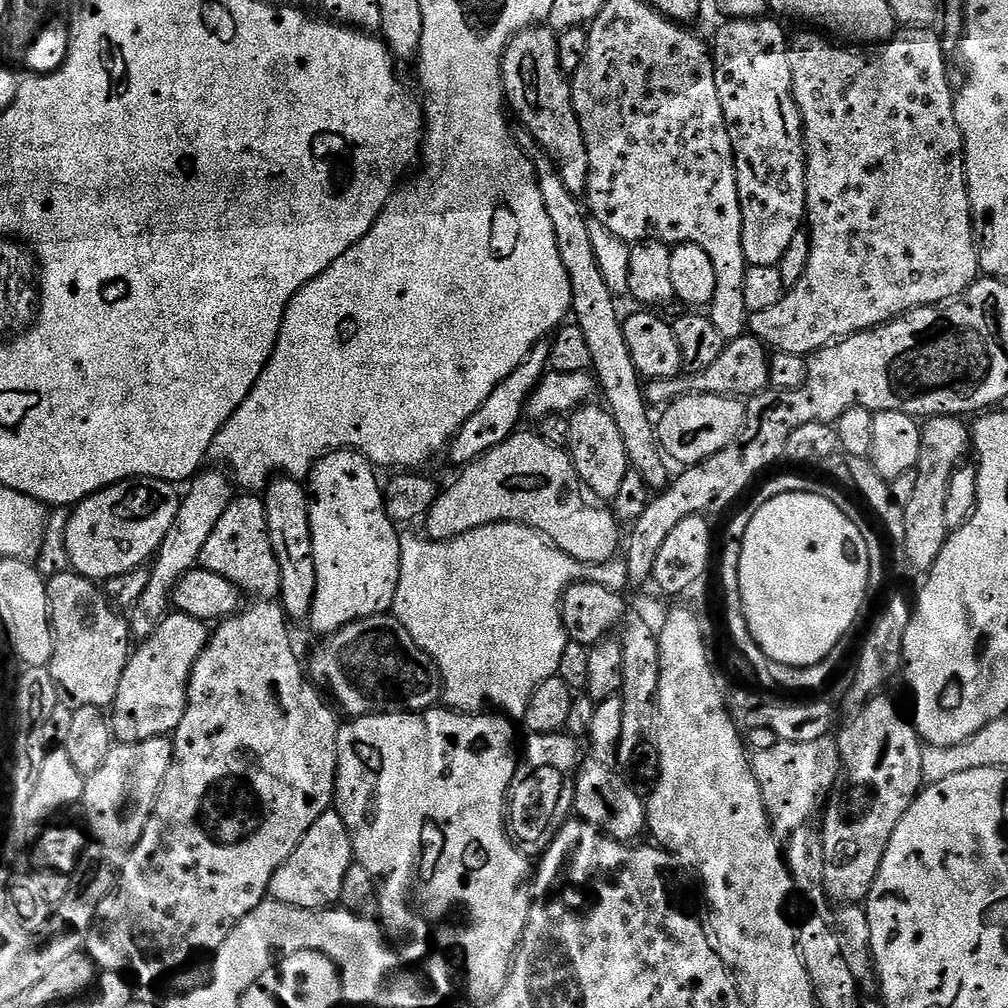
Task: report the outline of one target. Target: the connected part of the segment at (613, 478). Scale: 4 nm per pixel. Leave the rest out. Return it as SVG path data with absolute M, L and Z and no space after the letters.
M589 402L576 409L570 416L570 438L568 439L568 453L581 483L598 496L610 502L622 484L630 465L622 434L607 407L599 403Z

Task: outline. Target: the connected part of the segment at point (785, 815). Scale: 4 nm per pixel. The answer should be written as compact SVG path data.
M831 735L814 742L786 742L781 740L770 750L752 752L752 773L760 787L764 809L772 824L772 833L780 843L780 851L797 893L810 899L824 896L826 854L820 830L824 805L836 776L840 773L840 745Z

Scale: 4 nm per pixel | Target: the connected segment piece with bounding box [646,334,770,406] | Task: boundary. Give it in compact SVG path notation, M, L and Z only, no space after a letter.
M751 334L739 336L737 340L729 340L724 345L722 354L718 354L714 366L706 366L704 372L693 372L691 374L681 374L672 380L649 380L646 384L646 395L649 405L664 404L671 405L672 401L679 400L682 396L689 394L714 394L715 396L735 396L737 398L751 398L757 392L763 392L770 384L770 352L760 340Z

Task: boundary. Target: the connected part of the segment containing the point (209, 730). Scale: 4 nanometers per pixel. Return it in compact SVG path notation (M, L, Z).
M275 599L256 600L248 609L246 608L215 625L214 631L208 637L207 646L194 662L188 679L188 705L182 714L182 722L178 722L176 731L171 737L170 770L166 770L166 778L160 784L160 793L154 810L146 822L146 830L142 830L142 838L138 846L134 846L130 858L126 858L126 866L122 866L120 876L116 879L116 887L110 894L106 894L106 898L102 898L94 914L90 934L84 943L84 948L97 969L127 974L137 985L138 983L152 984L155 980L162 979L167 972L190 963L195 956L200 956L203 952L215 953L216 948L222 946L226 938L230 938L232 927L242 918L246 918L250 910L257 908L266 899L268 887L278 866L282 866L282 862L286 862L286 858L294 854L306 830L310 830L310 826L314 826L314 822L318 822L318 818L329 811L334 804L336 735L340 729L338 719L336 720L337 713L331 703L324 704L325 697L321 689L309 679L302 667L302 660L300 664L299 658L296 657L296 652L292 649L292 636L288 633L290 621L284 615L279 603Z

